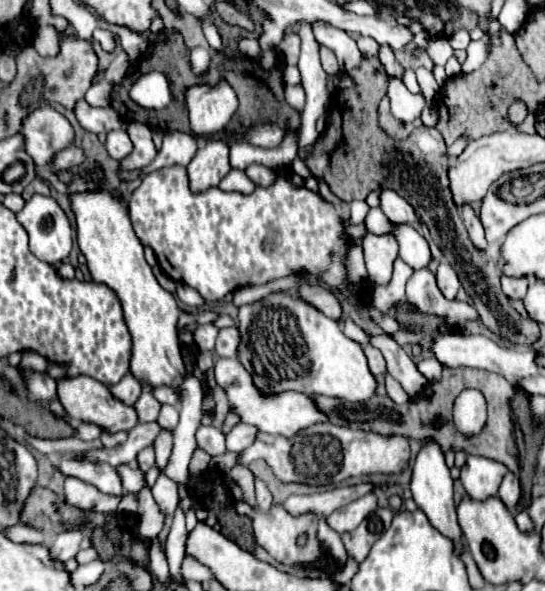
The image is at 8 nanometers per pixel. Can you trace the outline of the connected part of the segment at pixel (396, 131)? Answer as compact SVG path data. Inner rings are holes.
M385 96L378 107L378 121L380 127L392 138L403 140L410 135L412 129L422 126L422 122L419 119L415 119L414 123L402 123L400 120L393 117L390 108L390 102L387 96Z

